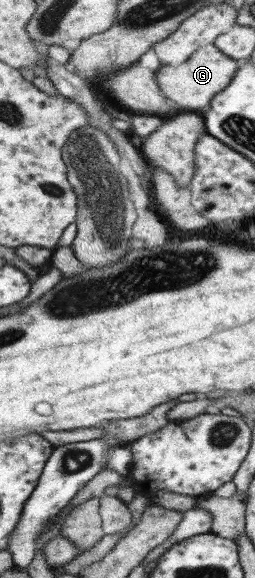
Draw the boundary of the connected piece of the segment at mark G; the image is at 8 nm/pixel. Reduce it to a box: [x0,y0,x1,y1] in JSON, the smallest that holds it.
[155,44,239,112]

